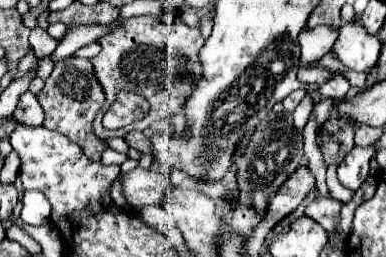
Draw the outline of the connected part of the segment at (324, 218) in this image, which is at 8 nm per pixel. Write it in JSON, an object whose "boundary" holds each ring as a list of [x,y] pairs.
{"boundary":[[[316,197],[314,201],[310,201],[304,209],[304,215],[314,219],[316,223],[320,223],[326,231],[336,231],[336,221],[340,217],[340,209],[342,203],[338,203],[332,197]]]}

